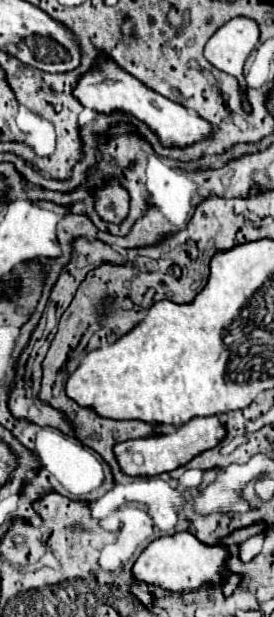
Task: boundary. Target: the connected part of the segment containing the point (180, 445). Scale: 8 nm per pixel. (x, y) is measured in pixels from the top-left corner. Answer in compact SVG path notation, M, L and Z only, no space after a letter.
M208 416L208 418L192 418L190 422L182 424L170 434L160 436L146 436L146 438L134 438L126 442L118 442L114 446L116 462L120 470L126 476L160 476L164 472L172 472L180 466L186 466L192 458L198 454L212 450L226 438L226 424L220 420L220 416Z

